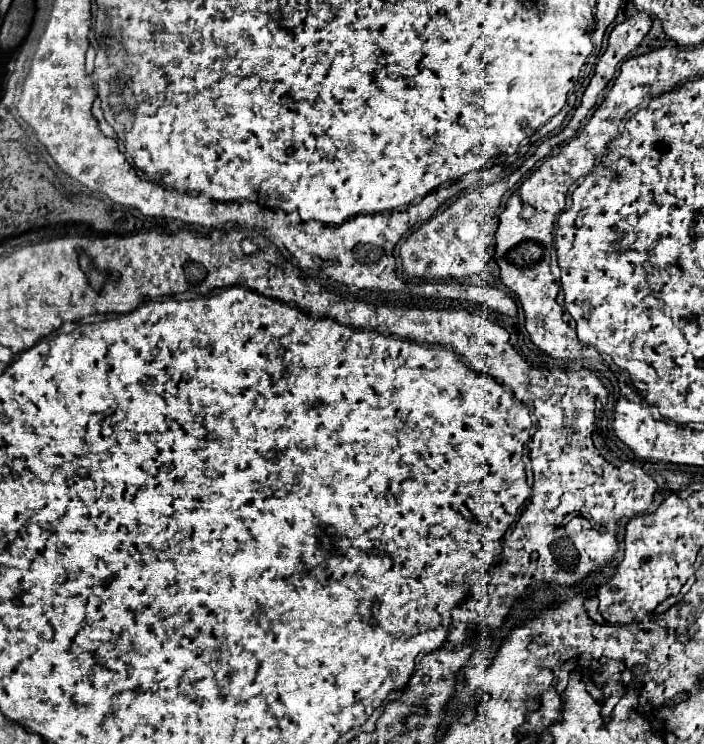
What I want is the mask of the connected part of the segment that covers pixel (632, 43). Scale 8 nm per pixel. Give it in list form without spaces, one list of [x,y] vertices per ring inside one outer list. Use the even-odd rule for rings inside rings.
[[[640,11],[640,13],[634,13],[630,19],[626,19],[624,23],[618,23],[610,37],[608,37],[608,49],[606,53],[602,55],[598,67],[596,67],[596,73],[594,77],[590,79],[590,85],[588,89],[584,91],[582,95],[582,103],[580,107],[576,109],[574,117],[570,119],[570,135],[568,137],[562,137],[562,141],[566,139],[572,139],[582,123],[582,119],[588,115],[588,111],[596,105],[596,99],[600,95],[600,91],[610,83],[610,79],[614,77],[616,73],[616,67],[622,59],[626,59],[638,45],[640,41],[644,39],[644,35],[650,31],[652,27],[652,17],[646,13],[646,11]]]

